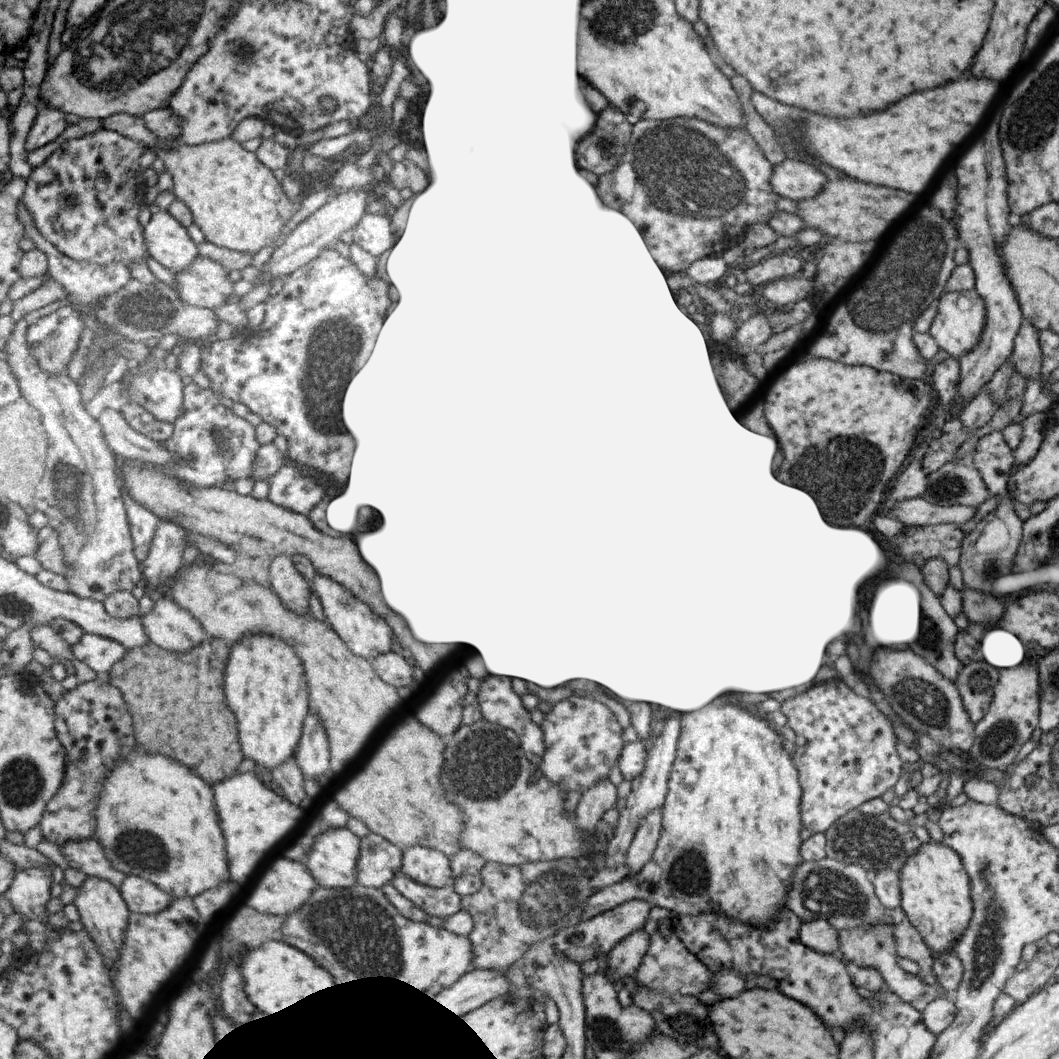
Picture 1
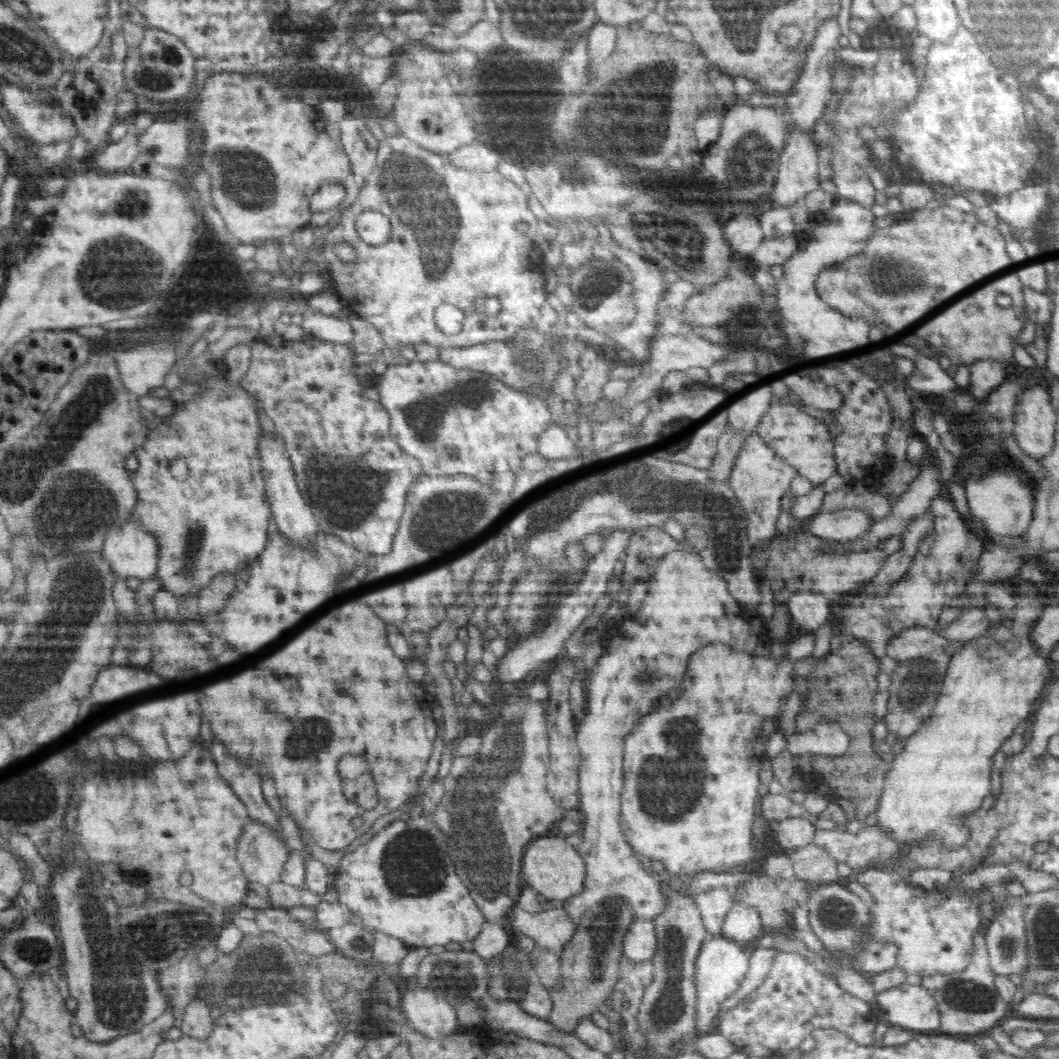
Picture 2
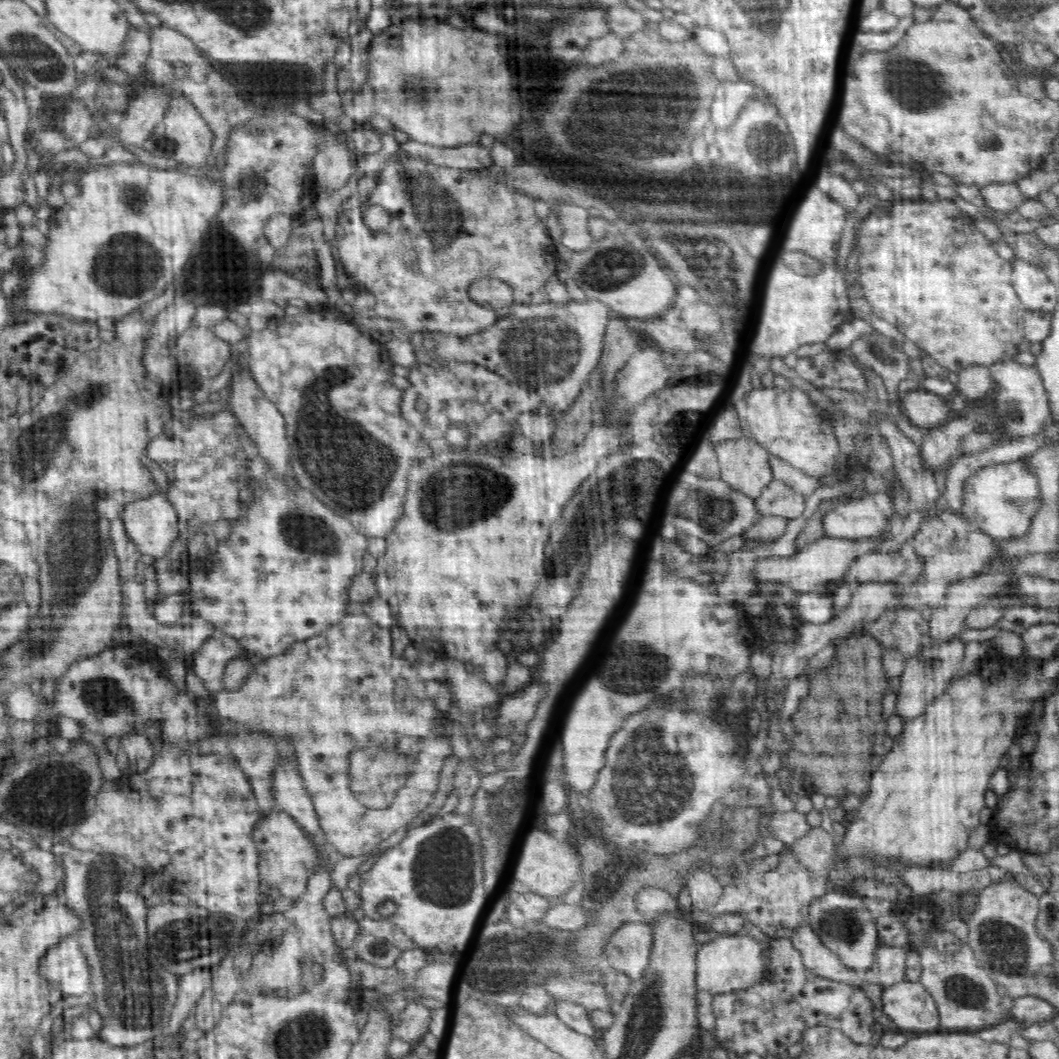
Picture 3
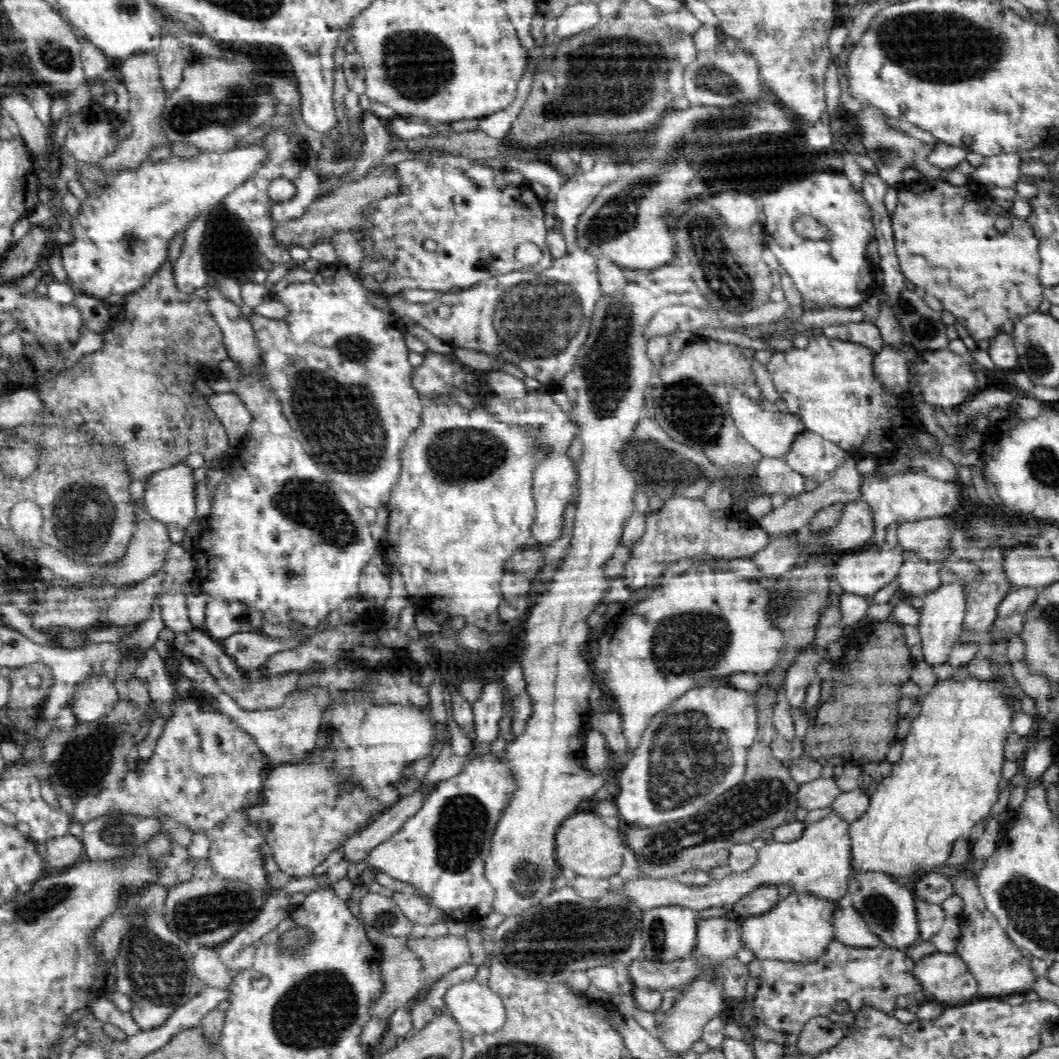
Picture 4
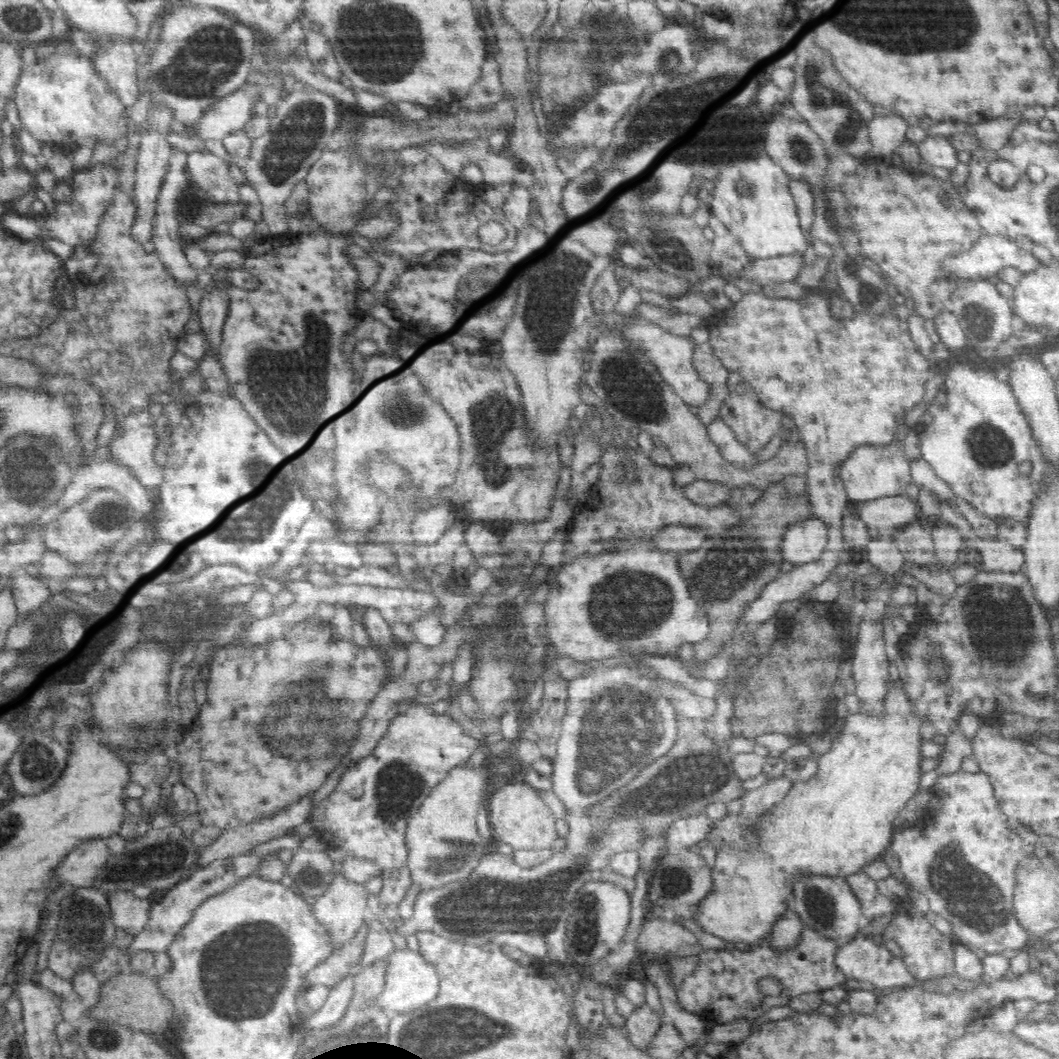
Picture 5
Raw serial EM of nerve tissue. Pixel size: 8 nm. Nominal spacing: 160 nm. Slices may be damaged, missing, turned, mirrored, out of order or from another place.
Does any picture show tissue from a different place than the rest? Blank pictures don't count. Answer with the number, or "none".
1

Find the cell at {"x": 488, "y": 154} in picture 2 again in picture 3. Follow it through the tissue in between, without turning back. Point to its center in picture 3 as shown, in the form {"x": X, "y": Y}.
{"x": 476, "y": 157}

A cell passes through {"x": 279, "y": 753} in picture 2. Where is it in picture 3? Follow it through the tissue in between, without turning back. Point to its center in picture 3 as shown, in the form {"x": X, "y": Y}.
{"x": 327, "y": 695}

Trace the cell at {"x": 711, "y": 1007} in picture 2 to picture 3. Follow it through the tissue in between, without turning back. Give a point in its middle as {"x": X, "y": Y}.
{"x": 729, "y": 963}

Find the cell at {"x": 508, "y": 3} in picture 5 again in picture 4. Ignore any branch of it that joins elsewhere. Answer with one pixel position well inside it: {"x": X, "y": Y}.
{"x": 579, "y": 17}

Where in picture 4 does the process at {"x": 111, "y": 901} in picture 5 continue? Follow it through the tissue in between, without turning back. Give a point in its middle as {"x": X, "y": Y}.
{"x": 207, "y": 966}

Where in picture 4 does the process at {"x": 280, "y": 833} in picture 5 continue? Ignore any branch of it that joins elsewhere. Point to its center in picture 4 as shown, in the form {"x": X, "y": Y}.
{"x": 356, "y": 848}

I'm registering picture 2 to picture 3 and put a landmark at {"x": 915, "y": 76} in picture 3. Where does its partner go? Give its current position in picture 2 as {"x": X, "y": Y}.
{"x": 928, "y": 87}

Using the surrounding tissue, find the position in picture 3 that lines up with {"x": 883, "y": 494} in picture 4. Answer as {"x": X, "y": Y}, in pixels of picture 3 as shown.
{"x": 855, "y": 521}

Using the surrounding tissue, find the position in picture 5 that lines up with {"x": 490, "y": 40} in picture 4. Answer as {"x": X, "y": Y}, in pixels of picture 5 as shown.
{"x": 456, "y": 22}

